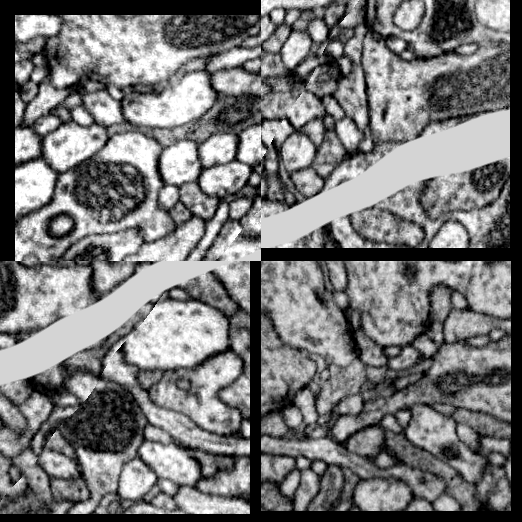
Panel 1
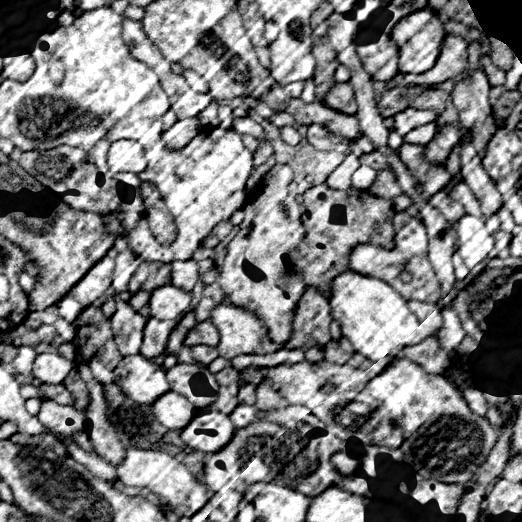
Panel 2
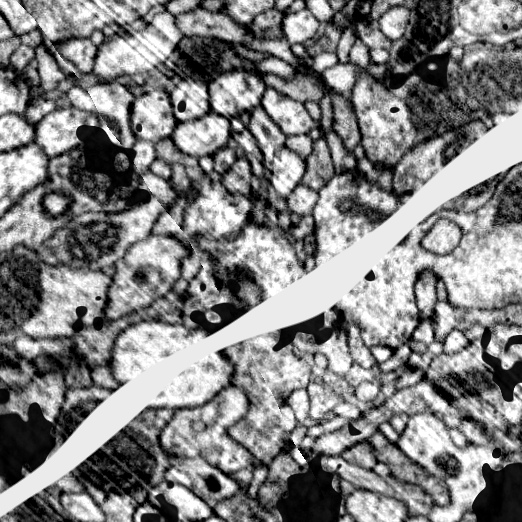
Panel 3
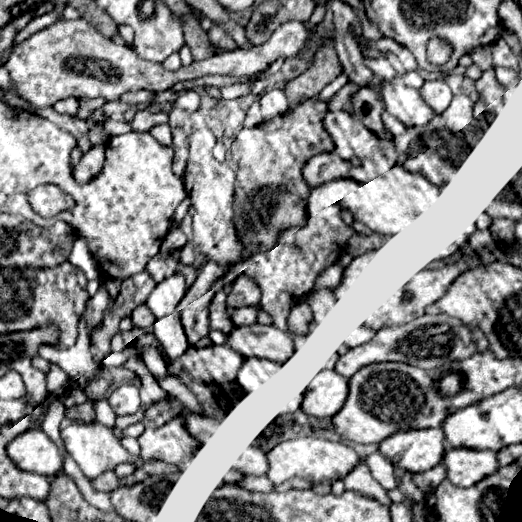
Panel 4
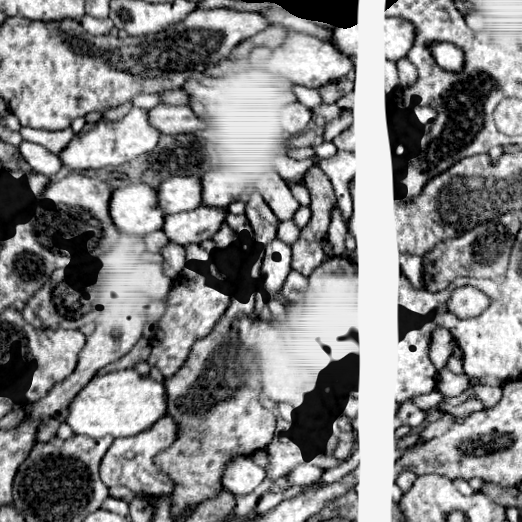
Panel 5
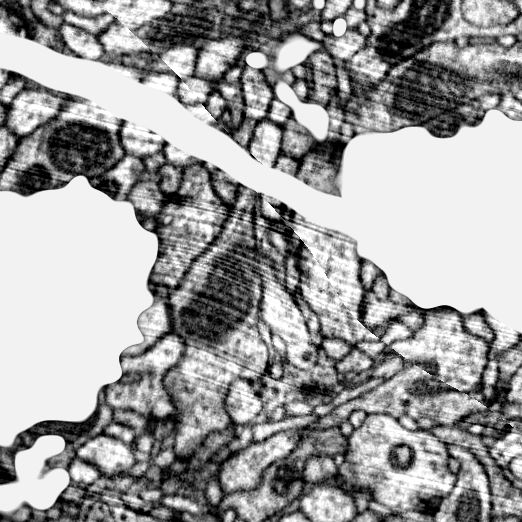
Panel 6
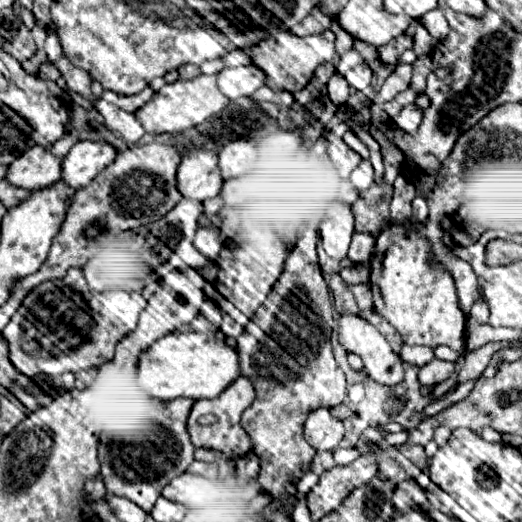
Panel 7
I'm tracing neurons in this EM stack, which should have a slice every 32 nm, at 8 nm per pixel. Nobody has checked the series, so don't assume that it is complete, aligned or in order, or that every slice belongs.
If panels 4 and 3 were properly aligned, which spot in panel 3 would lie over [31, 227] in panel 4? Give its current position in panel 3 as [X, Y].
[452, 206]

